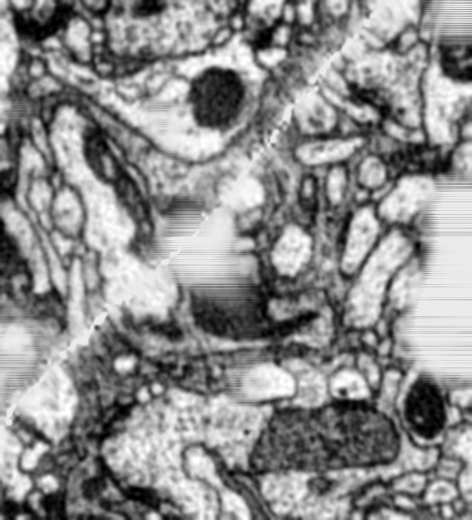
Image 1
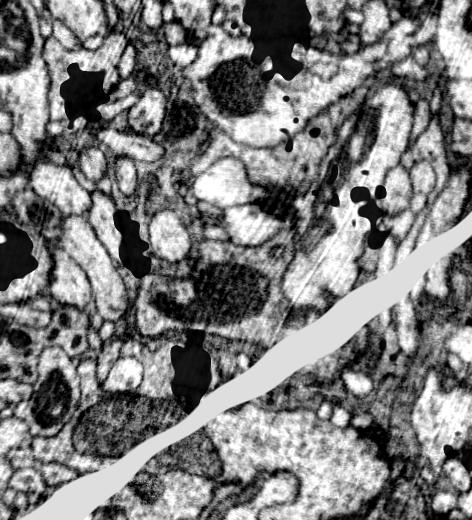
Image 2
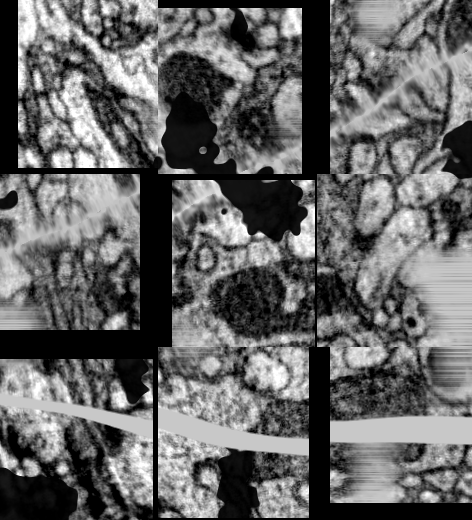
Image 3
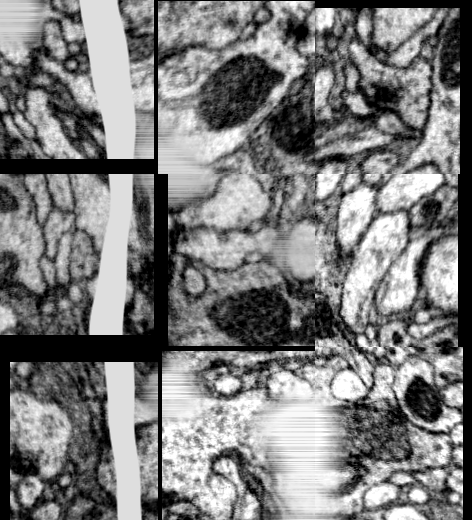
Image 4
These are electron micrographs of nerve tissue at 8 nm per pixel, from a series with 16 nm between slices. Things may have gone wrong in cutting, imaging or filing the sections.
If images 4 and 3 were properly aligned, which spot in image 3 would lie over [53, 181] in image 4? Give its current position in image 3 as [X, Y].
[80, 162]

